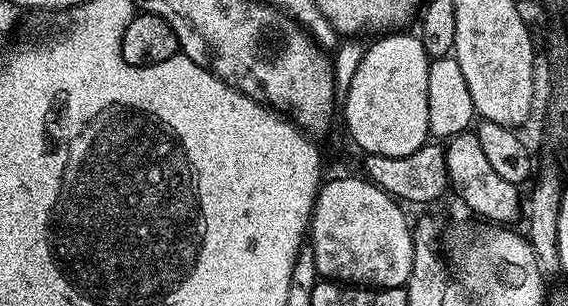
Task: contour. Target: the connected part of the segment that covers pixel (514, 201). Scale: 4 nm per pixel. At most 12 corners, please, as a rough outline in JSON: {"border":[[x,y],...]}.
{"border":[[477,132],[445,142],[449,188],[486,223],[514,223],[524,197],[496,175]]}

